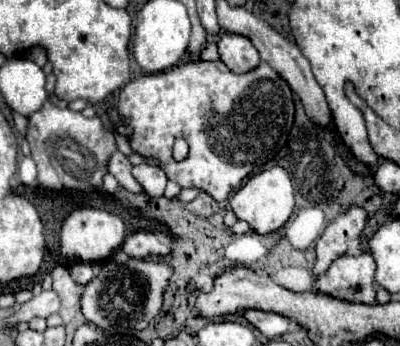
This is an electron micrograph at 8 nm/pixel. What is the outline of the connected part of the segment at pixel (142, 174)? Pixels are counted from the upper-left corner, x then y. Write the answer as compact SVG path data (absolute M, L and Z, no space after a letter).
M133 158L133 176L143 184L147 196L151 196L151 198L163 196L167 176L165 176L165 172L161 168L147 166L141 158Z

